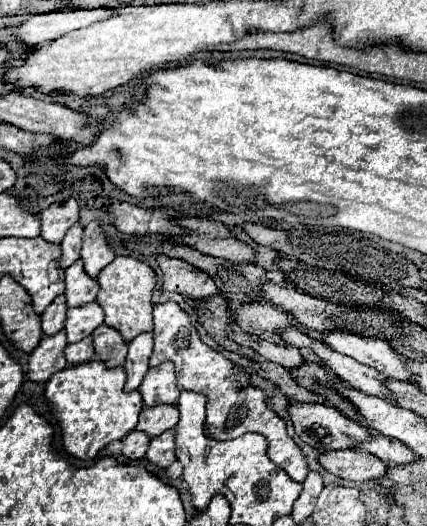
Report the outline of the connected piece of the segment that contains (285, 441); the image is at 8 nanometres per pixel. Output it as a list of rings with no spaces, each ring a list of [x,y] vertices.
[[[178,303],[154,305],[154,351],[150,367],[158,367],[164,361],[172,361],[176,367],[176,383],[180,391],[202,393],[206,401],[206,435],[216,441],[236,439],[244,433],[260,433],[268,441],[268,457],[286,471],[296,483],[304,483],[308,475],[308,463],[298,445],[286,435],[286,423],[266,407],[266,395],[262,389],[250,385],[250,377],[224,355],[206,347],[190,317],[178,307]]]

